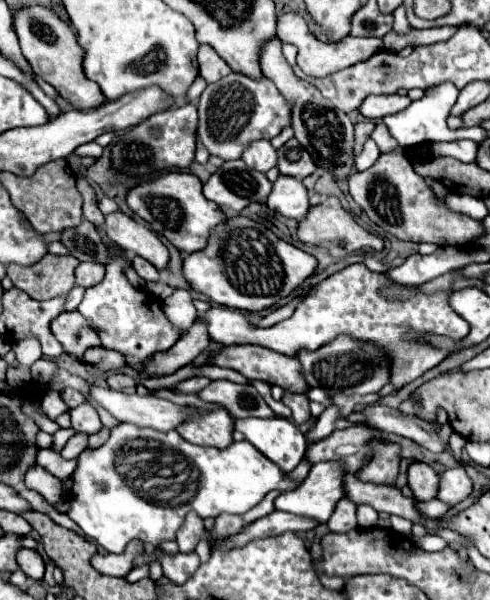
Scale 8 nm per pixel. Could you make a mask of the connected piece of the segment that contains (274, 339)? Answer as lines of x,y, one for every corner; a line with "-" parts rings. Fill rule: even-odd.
355,263
321,281
317,293
299,303
289,319
271,327
257,327
237,309
219,305
211,305
211,309
201,313
197,321
203,321
211,341
217,341
221,345
255,343
289,357
295,357
299,349
315,351
339,333
349,333
351,337
361,341
373,341
391,353
391,383
399,389
423,375
427,369
439,365
449,355
447,351
423,345
419,341
421,333
431,331
437,335
463,339
469,333
469,325
447,305
449,291
433,293
431,297
415,295
407,301
387,301
379,295
379,289
389,283
389,279
369,271
363,263

